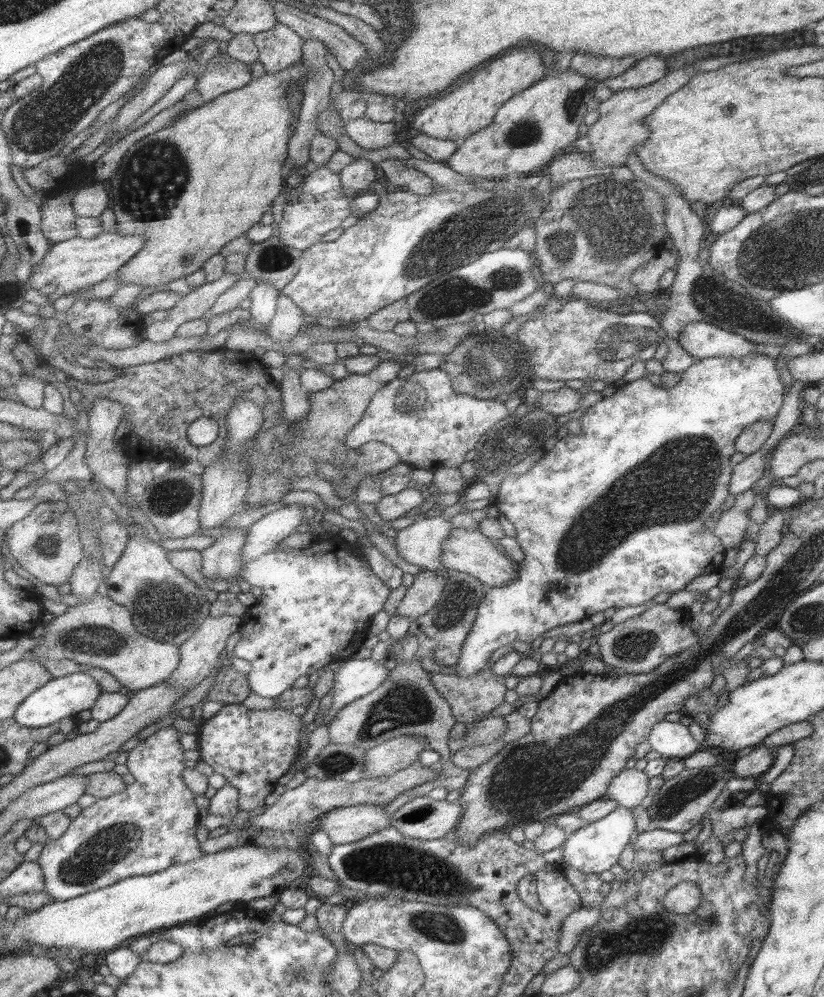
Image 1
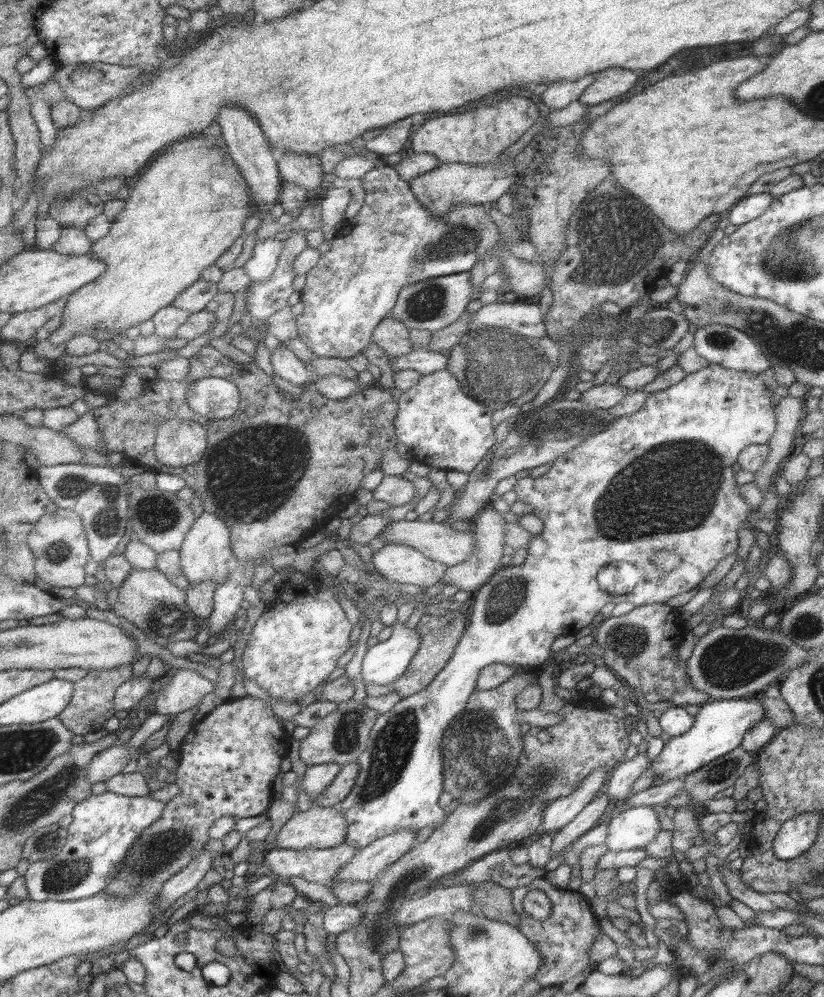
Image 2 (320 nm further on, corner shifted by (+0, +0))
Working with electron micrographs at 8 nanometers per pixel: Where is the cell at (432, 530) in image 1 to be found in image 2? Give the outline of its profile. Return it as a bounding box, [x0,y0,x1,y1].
[371,545,447,588]

